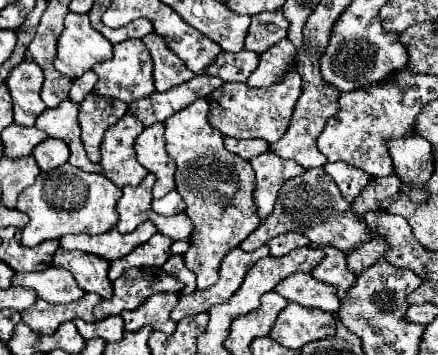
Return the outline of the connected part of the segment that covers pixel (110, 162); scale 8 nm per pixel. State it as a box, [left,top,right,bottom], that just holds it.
[100,113,148,189]

